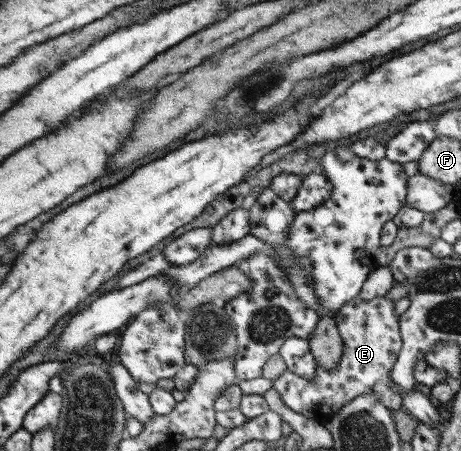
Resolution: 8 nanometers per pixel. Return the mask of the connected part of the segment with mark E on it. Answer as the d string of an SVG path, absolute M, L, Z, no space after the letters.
M384 295L375 297L369 301L363 301L356 296L344 303L341 309L336 311L335 326L338 335L341 337L342 348L341 357L334 368L328 369L326 375L322 373L312 380L305 379L302 375L297 375L294 371L287 370L279 379L272 380L273 389L280 395L282 402L286 401L293 411L307 415L311 419L316 419L321 413L334 414L342 405L359 397L360 395L374 395L374 398L389 411L394 412L401 409L403 403L400 395L392 388L392 383L388 378L390 369L396 360L398 351L401 347L399 332L399 316L393 314L393 301Z

